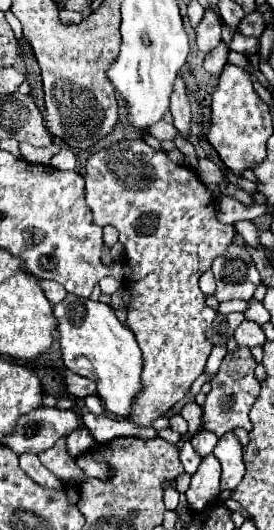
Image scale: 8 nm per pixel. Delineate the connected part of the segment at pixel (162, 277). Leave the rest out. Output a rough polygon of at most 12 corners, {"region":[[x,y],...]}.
{"region":[[139,138],[89,156],[85,196],[125,246],[143,352],[131,420],[187,396],[231,244],[195,170]]}

